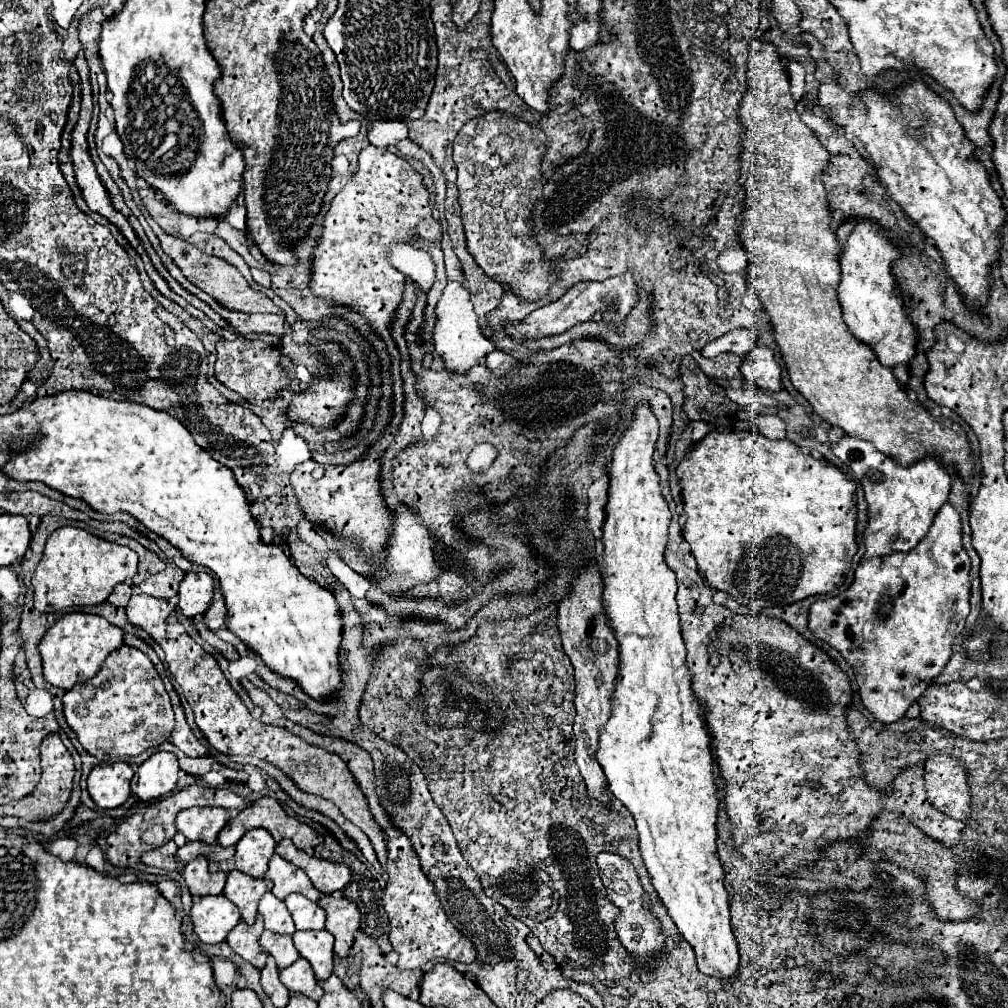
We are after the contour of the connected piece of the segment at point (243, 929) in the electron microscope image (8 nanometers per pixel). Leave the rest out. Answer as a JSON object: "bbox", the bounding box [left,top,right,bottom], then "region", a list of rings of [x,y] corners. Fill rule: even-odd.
{"bbox":[226,914,268,968],"region":[[[258,914],[254,924],[246,924],[246,922],[240,920],[236,924],[236,928],[232,928],[232,932],[226,938],[230,948],[256,968],[264,968],[266,958],[268,958],[268,952],[258,944],[262,930],[264,930],[262,928],[262,916]]]}

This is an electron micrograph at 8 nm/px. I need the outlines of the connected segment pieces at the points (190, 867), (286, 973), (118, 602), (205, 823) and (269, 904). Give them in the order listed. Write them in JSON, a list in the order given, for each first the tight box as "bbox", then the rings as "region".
[{"bbox":[182,856,226,896],"region":[[[198,856],[196,860],[188,862],[182,870],[182,876],[190,888],[192,896],[208,896],[208,894],[222,894],[226,874],[216,872],[212,874],[208,870],[208,860],[204,856]]]},{"bbox":[280,958,318,998],"region":[[[300,958],[294,964],[290,964],[288,968],[280,970],[280,980],[288,990],[300,992],[300,994],[304,994],[308,998],[316,998],[314,988],[318,986],[318,982],[314,978],[314,972],[312,972],[308,960]]]},{"bbox":[108,582,132,606],"region":[[[122,582],[122,584],[118,584],[118,586],[112,590],[112,594],[110,594],[108,602],[110,602],[110,604],[114,604],[114,606],[126,606],[126,604],[128,604],[128,600],[130,600],[130,596],[132,596],[130,584]]]},{"bbox":[176,808,230,844],"region":[[[186,808],[176,816],[176,830],[186,836],[186,840],[202,840],[214,844],[218,832],[230,820],[224,808]]]},{"bbox":[258,892,294,934],"region":[[[266,892],[258,904],[258,912],[264,916],[264,928],[278,934],[292,934],[294,922],[282,900],[278,900],[272,892]]]}]

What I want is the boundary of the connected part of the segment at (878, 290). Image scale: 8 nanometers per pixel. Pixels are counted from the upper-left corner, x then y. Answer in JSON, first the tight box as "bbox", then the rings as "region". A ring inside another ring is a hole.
{"bbox":[838,220,916,368],"region":[[[870,220],[856,224],[840,256],[842,280],[838,286],[838,300],[842,304],[844,322],[858,340],[872,346],[878,362],[886,368],[910,364],[916,354],[916,328],[906,320],[902,298],[890,272],[892,260],[896,258],[898,250],[886,240],[886,232],[878,232]]]}

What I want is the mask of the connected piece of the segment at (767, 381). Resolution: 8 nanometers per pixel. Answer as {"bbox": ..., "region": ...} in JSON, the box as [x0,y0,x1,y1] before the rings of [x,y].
{"bbox":[742,346,782,392],"region":[[[756,346],[748,354],[748,358],[742,364],[742,374],[748,382],[752,382],[762,390],[768,390],[768,392],[782,390],[780,366],[776,364],[774,354],[768,346]]]}

